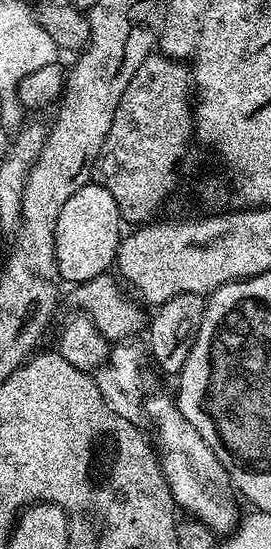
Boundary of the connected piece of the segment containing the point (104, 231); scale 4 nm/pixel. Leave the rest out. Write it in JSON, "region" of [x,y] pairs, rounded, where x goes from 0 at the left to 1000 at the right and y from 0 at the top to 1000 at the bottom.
{"region":[[[354,333],[292,341],[292,348],[232,370],[232,384],[218,384],[218,406],[203,413],[203,472],[229,514],[332,512],[373,497],[406,495],[421,488],[450,430],[446,386],[424,362],[410,362],[410,348]]]}

